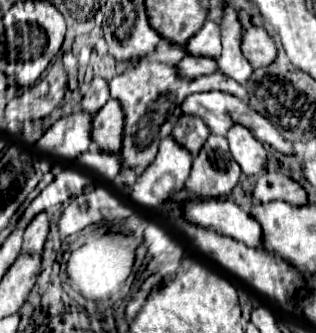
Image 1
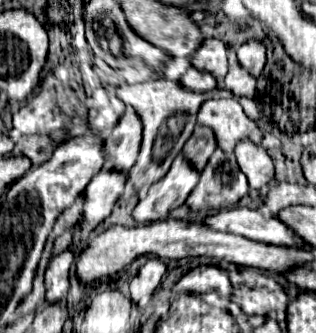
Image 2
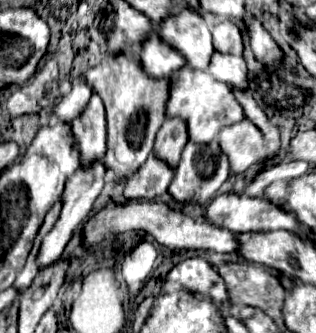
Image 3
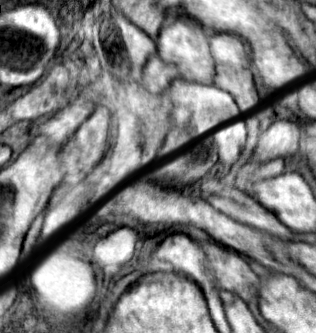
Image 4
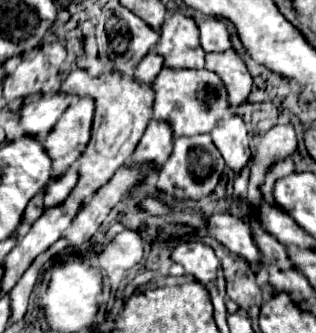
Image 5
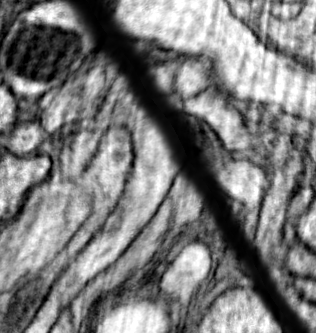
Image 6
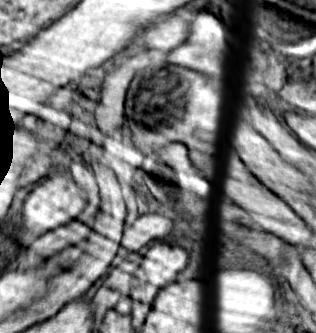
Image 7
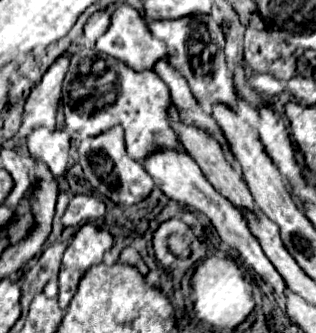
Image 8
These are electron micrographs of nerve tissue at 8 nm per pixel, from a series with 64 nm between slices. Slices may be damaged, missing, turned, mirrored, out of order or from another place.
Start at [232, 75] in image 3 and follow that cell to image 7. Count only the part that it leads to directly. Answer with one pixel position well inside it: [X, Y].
[108, 116]

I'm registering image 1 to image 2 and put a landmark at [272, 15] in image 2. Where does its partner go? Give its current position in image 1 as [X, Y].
[280, 11]

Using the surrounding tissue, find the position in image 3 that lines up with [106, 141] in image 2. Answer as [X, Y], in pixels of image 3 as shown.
[80, 121]

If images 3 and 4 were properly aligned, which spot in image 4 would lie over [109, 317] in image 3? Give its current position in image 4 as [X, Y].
[77, 287]

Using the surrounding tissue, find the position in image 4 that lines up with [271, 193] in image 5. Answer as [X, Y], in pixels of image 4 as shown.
[256, 193]

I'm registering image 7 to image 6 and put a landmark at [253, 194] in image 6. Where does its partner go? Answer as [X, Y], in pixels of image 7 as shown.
[120, 166]

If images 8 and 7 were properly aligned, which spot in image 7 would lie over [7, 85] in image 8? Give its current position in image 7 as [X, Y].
[70, 103]

